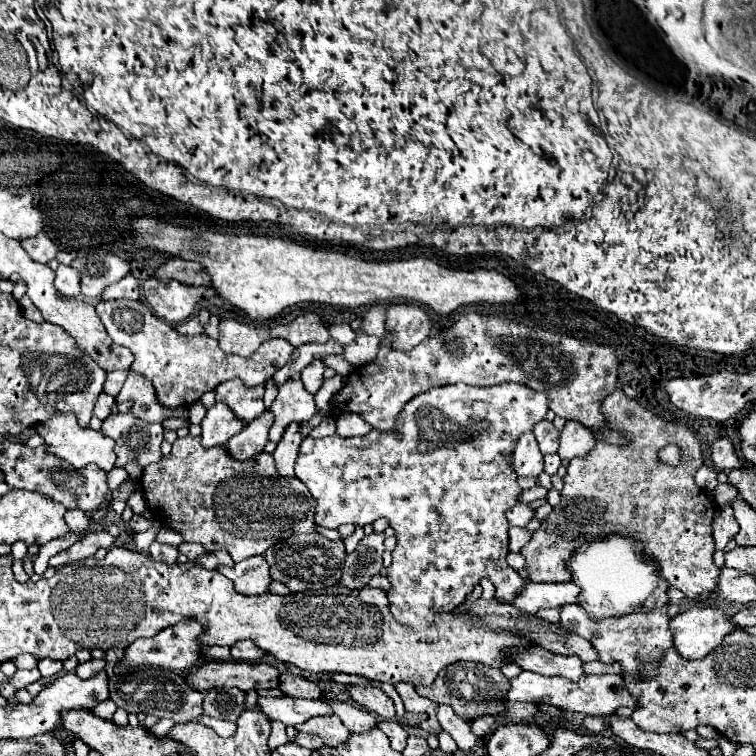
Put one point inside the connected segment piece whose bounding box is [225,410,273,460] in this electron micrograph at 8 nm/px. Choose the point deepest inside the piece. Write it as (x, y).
(251, 440)

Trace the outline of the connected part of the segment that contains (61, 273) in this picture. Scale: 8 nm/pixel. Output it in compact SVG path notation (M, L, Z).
M59 264L57 276L55 276L55 288L65 298L81 298L79 272L75 272L75 268L71 268L71 266Z

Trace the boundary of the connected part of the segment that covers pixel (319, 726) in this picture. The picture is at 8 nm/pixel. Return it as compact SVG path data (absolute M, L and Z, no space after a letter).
M317 716L311 718L303 724L299 724L297 732L307 732L307 734L317 734L325 740L325 744L331 744L333 748L341 742L347 740L349 730L337 720L337 716Z

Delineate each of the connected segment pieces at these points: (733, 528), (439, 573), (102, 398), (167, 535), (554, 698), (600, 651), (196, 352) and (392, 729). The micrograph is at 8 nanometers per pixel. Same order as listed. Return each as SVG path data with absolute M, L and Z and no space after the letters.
M731 506L719 508L715 514L715 520L713 520L713 540L715 540L717 548L721 548L729 540L733 540L737 532L739 532L739 524L733 516L733 508Z
M503 382L499 386L469 386L469 384L453 384L453 386L439 386L433 388L429 392L423 392L419 396L415 396L411 402L405 404L405 408L401 410L401 414L397 416L397 422L393 426L393 430L389 432L379 432L379 430L371 430L367 436L363 438L341 438L337 434L327 436L327 438L305 438L301 442L299 448L299 456L295 460L295 472L297 478L309 488L311 496L317 502L315 508L315 524L337 530L341 524L373 524L377 518L387 518L389 526L395 530L397 536L397 546L393 550L393 562L387 568L387 580L391 584L391 588L387 590L389 596L389 604L391 604L391 612L395 616L395 620L403 626L415 628L415 630L423 630L427 628L435 616L445 614L445 612L453 612L459 604L465 602L465 596L479 584L481 578L489 578L495 586L495 600L501 602L509 602L513 600L513 596L517 596L519 590L523 590L525 580L507 566L505 556L509 554L507 544L509 544L509 522L505 518L505 510L509 510L511 506L517 504L519 494L523 492L517 484L517 476L511 464L511 452L515 448L515 440L519 440L519 436L523 432L533 430L533 426L543 420L547 416L547 396L543 392L535 392L523 384L515 384L515 382Z
M105 392L99 394L97 402L95 402L95 408L93 408L93 416L99 418L99 420L105 420L109 414L111 414L111 406L115 404L115 398L107 396Z
M163 526L161 532L157 534L157 540L159 540L159 542L169 542L169 544L173 544L173 546L179 546L179 544L183 542L183 536L179 536L175 530Z
M527 672L511 680L511 688L507 694L507 714L511 722L529 722L537 714L537 702L549 702L560 709L585 712L591 716L611 716L619 706L635 708L635 698L627 692L623 676L619 674L601 674L601 676L581 676L577 682L567 678L545 678L535 672Z
M567 604L562 607L559 624L573 632L583 636L585 640L589 640L593 644L593 648L597 650L597 656L603 664L613 664L619 662L621 664L621 674L623 676L633 676L633 678L641 678L639 670L643 664L653 664L659 662L663 656L663 652L667 648L671 648L671 630L669 630L669 618L667 618L667 606L657 608L653 612L633 612L629 616L619 616L619 618L609 618L609 620L601 620L601 622L593 622L589 620L588 614L577 604Z
M109 300L95 306L107 334L121 346L127 346L135 354L131 370L145 374L157 392L163 406L191 406L205 392L213 390L217 384L229 378L241 378L249 388L265 384L281 366L285 366L295 350L287 340L273 338L265 342L253 356L241 358L225 354L217 340L209 336L181 336L173 326L155 318L151 310L139 300Z
M381 720L377 726L379 726L379 728L387 734L387 738L391 740L391 748L397 750L397 752L403 752L405 744L407 744L407 732L405 732L405 728L403 728L401 724L393 722L393 720Z

